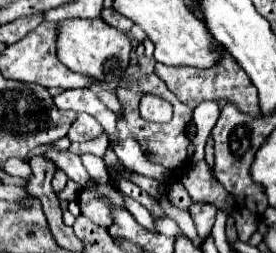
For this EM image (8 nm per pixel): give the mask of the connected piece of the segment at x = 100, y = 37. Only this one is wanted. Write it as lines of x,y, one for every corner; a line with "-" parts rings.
66,19
58,29
58,57
60,61
86,77
96,81
120,81
130,67
132,43
128,35
116,27
110,27
102,19

